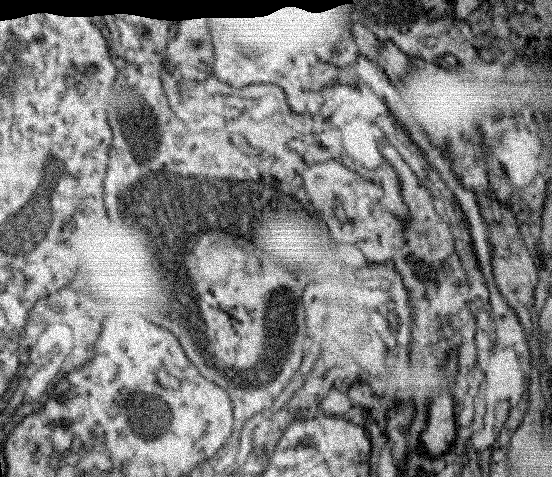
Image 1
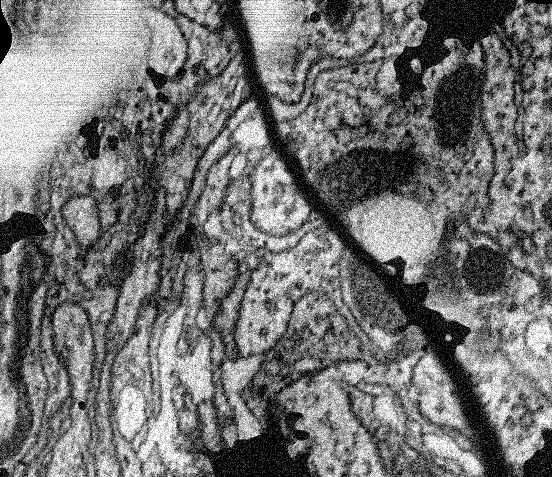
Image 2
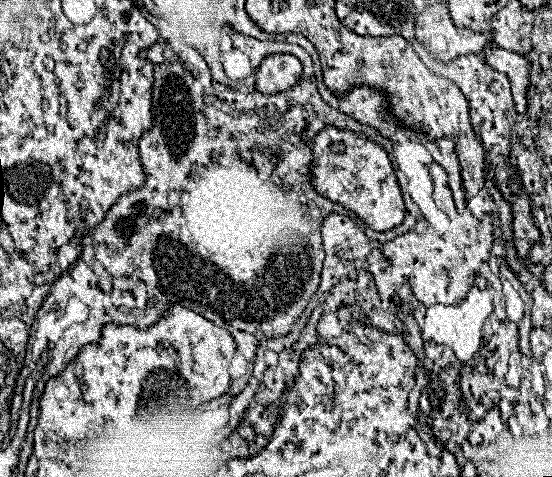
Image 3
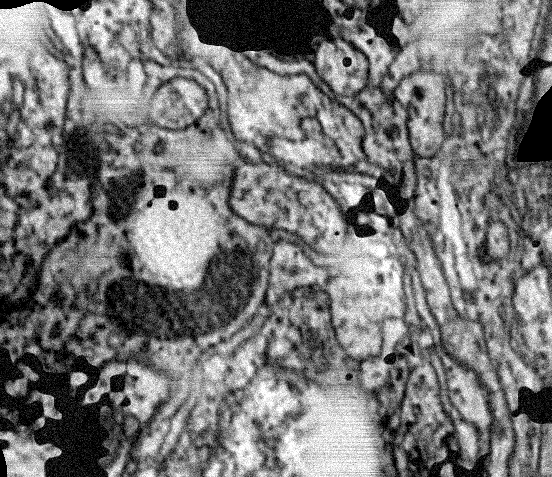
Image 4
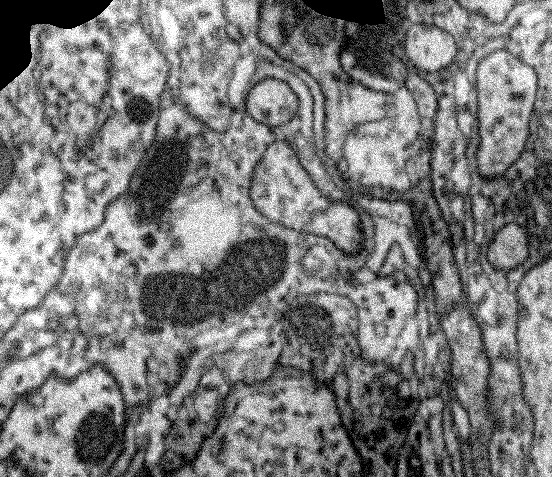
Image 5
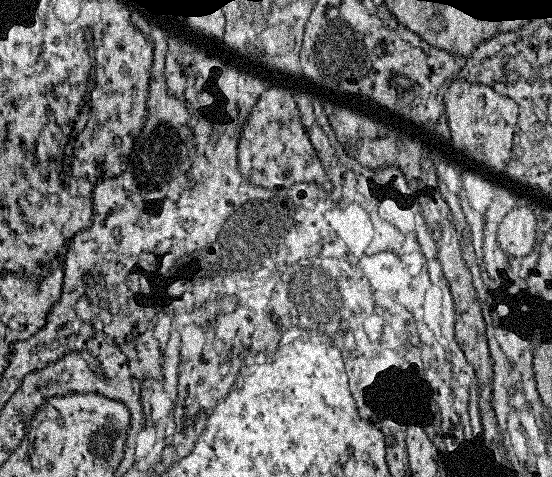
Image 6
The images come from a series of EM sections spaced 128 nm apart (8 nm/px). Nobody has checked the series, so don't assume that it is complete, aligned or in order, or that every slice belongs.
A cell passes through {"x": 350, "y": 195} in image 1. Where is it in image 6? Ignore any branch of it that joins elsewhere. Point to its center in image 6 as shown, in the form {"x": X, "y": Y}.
{"x": 272, "y": 152}

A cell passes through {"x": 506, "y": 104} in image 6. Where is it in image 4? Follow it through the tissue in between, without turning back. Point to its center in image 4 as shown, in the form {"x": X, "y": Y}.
{"x": 425, "y": 126}

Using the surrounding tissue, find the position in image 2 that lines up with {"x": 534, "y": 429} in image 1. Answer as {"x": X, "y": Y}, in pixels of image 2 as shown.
{"x": 109, "y": 455}

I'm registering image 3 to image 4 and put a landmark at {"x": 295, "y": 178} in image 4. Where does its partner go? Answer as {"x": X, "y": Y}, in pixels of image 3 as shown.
{"x": 349, "y": 150}

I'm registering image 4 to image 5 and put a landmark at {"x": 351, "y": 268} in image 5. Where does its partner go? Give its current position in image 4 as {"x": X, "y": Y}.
{"x": 325, "y": 253}

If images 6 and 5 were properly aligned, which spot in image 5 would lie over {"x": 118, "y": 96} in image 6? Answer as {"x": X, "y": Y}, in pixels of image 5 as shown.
{"x": 131, "y": 113}

